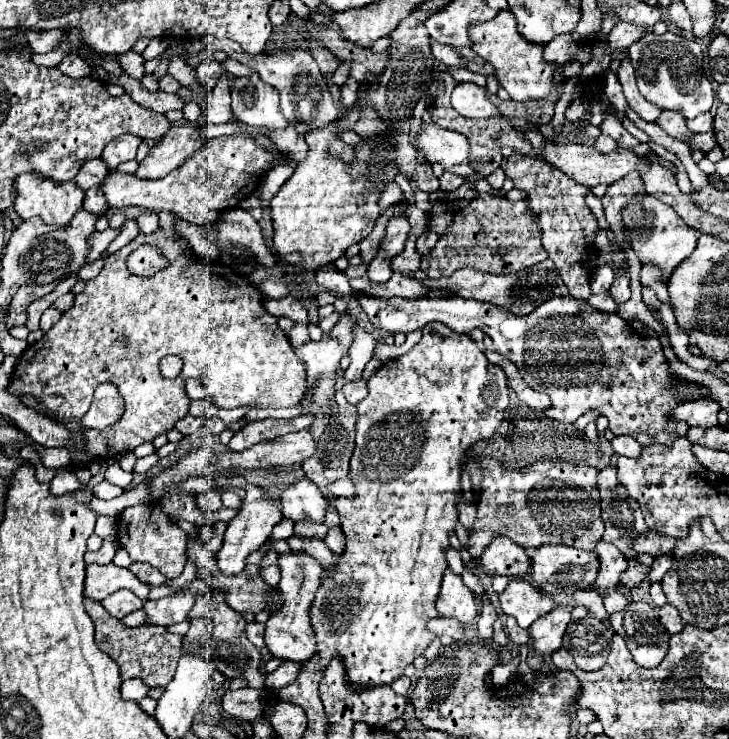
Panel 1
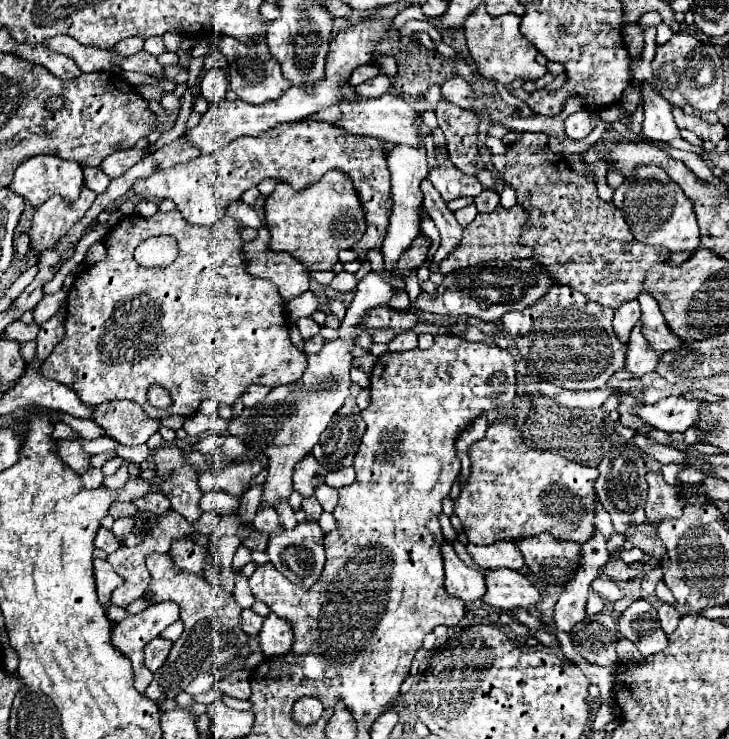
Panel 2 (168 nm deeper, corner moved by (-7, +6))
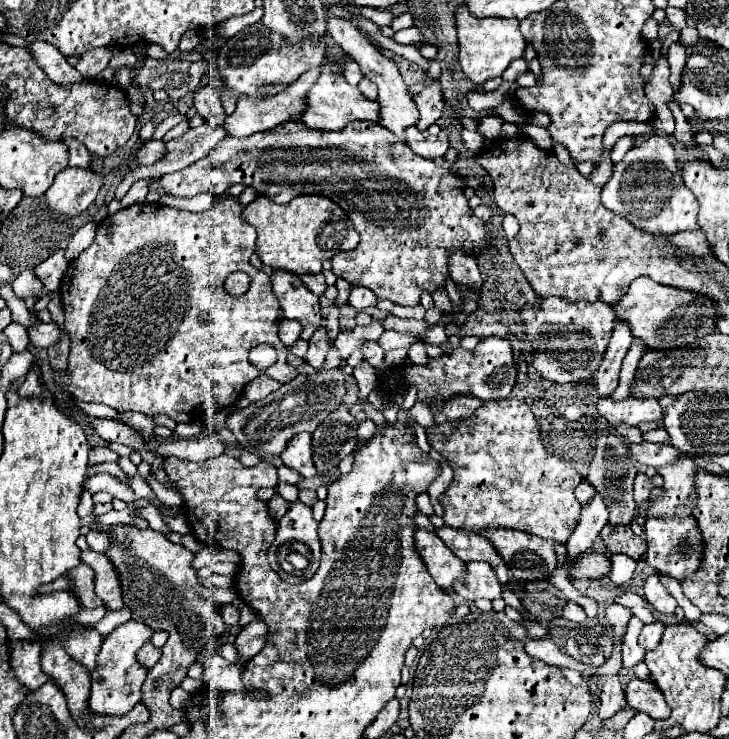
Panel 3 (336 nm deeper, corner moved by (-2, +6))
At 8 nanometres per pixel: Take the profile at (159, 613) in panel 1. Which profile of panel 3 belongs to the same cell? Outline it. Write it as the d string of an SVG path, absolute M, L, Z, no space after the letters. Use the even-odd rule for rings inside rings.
M129 619L127 623L119 625L109 637L103 641L101 651L97 655L97 667L93 671L93 687L89 697L89 707L93 713L99 715L125 715L129 713L139 701L141 701L141 685L145 681L147 669L139 665L135 653L141 649L145 641L149 641L153 635L151 627Z

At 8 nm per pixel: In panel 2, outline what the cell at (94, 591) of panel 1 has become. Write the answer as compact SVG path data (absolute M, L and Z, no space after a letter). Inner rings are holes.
M94 559L94 577L96 577L96 589L98 589L98 601L102 605L108 603L112 591L124 583L124 579L112 571L112 565L102 559Z

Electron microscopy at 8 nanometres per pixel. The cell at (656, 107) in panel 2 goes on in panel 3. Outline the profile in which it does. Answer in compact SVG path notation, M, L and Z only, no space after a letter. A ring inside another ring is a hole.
M651 135L639 147L627 151L621 163L613 165L613 175L607 181L601 201L607 209L627 217L637 229L647 229L653 235L675 235L679 231L693 231L697 227L697 199L695 195L683 185L683 177L677 167L677 157L673 145L659 135Z

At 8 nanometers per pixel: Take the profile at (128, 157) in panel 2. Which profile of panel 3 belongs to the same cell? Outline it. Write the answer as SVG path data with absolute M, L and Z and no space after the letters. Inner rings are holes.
M151 139L151 141L147 141L147 143L139 149L137 161L139 161L139 165L153 165L153 163L161 161L161 159L165 157L165 153L167 153L165 143Z

